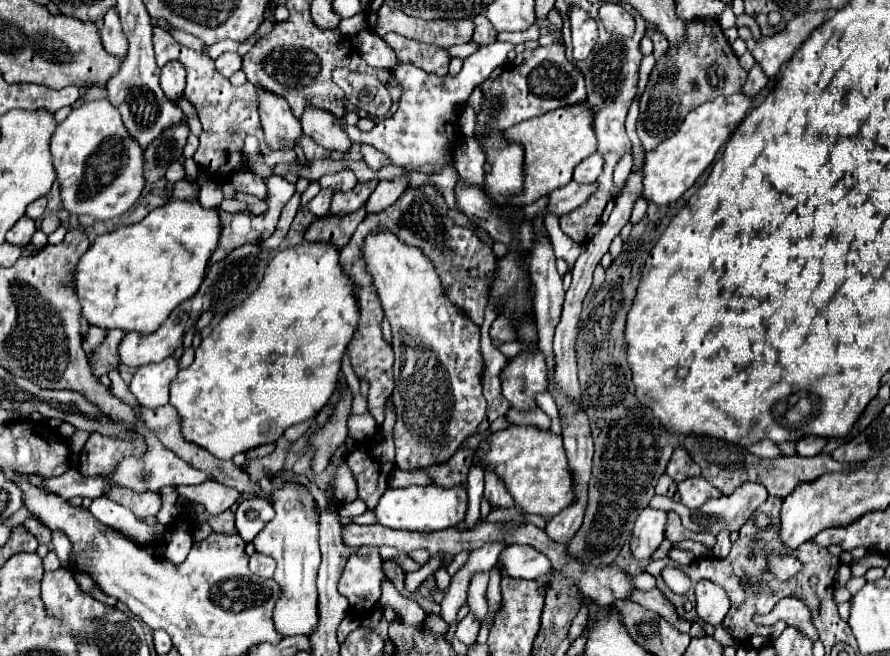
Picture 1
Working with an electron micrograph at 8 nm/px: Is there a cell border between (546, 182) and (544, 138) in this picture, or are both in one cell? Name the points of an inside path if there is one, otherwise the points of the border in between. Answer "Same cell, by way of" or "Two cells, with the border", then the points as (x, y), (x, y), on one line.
Same cell, by way of (541, 161)

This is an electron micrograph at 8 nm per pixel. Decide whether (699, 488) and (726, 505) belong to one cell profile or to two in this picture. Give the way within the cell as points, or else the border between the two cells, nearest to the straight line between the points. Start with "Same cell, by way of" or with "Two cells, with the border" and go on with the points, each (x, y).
Two cells, with the border (680, 501), (689, 508), (697, 509), (703, 506), (703, 504), (705, 504), (707, 500), (717, 499), (720, 498), (722, 495)

